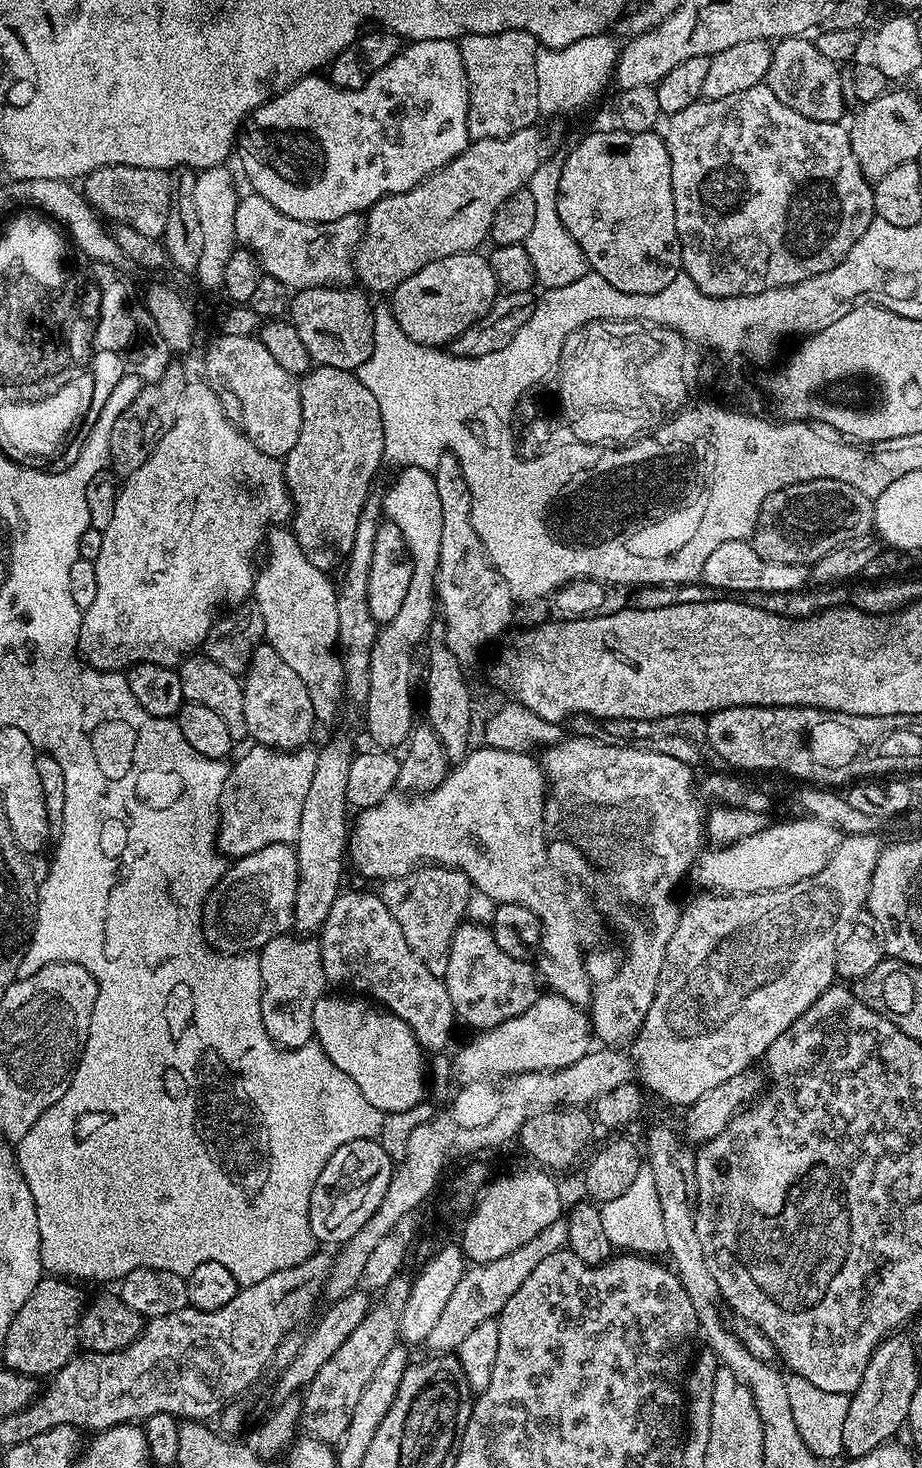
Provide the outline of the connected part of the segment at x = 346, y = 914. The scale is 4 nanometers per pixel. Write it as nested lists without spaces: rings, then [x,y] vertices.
[[[341,891],[334,906],[330,906],[330,914],[319,933],[318,943],[324,962],[324,975],[331,983],[333,980],[336,984],[345,984],[348,987],[345,989],[379,1002],[398,1018],[402,1018],[416,1035],[420,1047],[429,1053],[436,1054],[446,1049],[444,1047],[452,1036],[452,1027],[458,1024],[456,1007],[450,998],[448,987],[437,973],[428,969],[426,961],[410,946],[406,934],[402,932],[402,926],[398,924],[379,894],[375,891]]]

